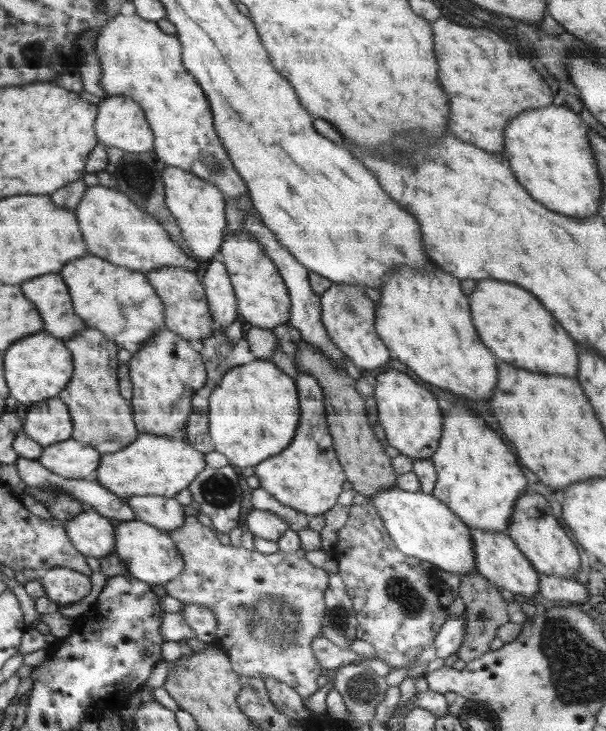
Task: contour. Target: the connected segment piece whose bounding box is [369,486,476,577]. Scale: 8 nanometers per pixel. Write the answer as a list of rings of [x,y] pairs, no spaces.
[[[398,486],[388,489],[380,489],[369,498],[374,504],[380,518],[384,520],[384,526],[394,544],[403,551],[404,555],[427,560],[434,566],[435,571],[444,570],[456,573],[459,577],[464,574],[476,572],[475,568],[475,543],[472,542],[471,528],[441,499],[437,499],[434,493],[424,493],[423,490],[407,491]]]

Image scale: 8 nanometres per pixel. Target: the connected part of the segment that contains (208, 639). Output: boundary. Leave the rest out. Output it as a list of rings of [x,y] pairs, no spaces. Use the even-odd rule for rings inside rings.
[[[184,604],[183,608],[181,616],[192,630],[194,637],[203,643],[213,644],[217,631],[216,614],[208,608],[196,604]]]

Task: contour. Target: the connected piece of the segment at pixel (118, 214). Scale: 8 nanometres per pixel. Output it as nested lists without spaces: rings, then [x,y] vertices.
[[[100,184],[86,187],[73,212],[76,212],[75,218],[78,219],[80,230],[84,232],[88,252],[92,255],[144,274],[170,266],[186,267],[196,272],[202,270],[202,261],[192,253],[184,254],[184,250],[172,240],[162,224],[139,210],[126,194],[117,189]]]

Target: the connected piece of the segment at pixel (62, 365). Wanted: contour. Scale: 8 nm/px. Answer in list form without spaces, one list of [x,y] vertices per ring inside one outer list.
[[[44,330],[24,337],[20,342],[10,345],[5,352],[4,366],[8,366],[7,382],[11,387],[12,398],[28,407],[56,397],[70,382],[70,376],[74,376],[72,356],[68,348],[62,340]]]

